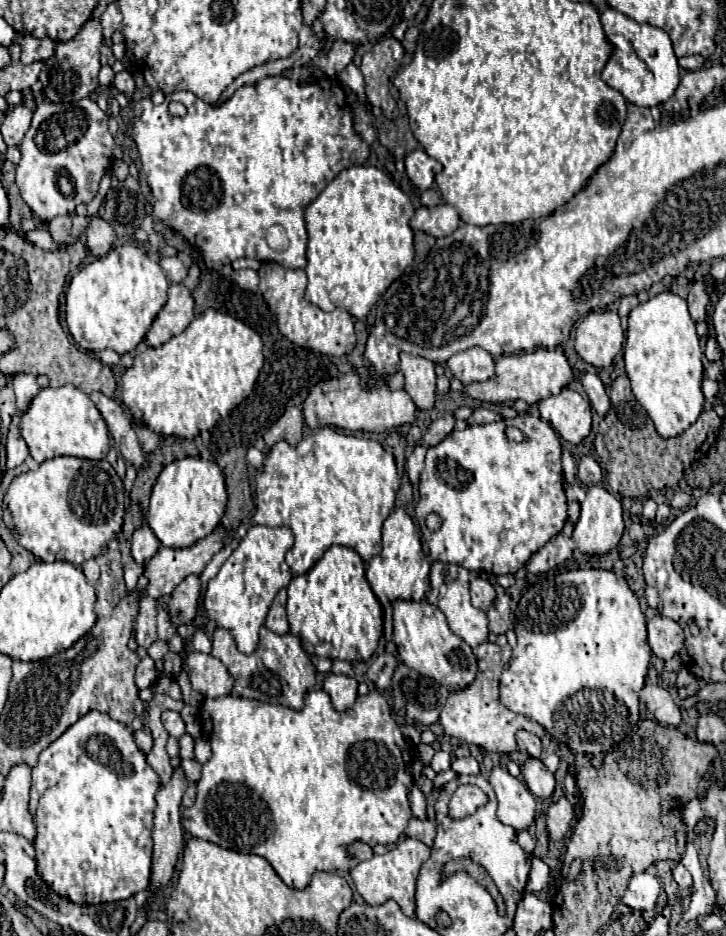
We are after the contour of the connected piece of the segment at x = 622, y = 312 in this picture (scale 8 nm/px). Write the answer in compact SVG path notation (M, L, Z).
M628 295L628 297L624 297L622 301L620 301L620 309L618 309L618 315L620 315L620 319L622 319L622 325L626 327L626 319L628 319L628 313L638 305L640 301L638 301L638 297L636 295Z

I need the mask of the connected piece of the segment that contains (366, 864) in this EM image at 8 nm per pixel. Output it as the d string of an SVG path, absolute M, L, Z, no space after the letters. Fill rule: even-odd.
M406 837L402 843L398 843L394 849L390 849L384 855L374 855L370 861L362 861L358 863L352 871L350 877L358 889L358 893L362 895L362 899L370 905L380 905L386 901L396 901L400 905L400 909L404 911L404 915L414 917L416 911L416 903L414 903L414 891L416 891L416 879L418 879L418 871L420 865L428 859L430 855L430 847L426 847L422 841L418 839L410 839Z

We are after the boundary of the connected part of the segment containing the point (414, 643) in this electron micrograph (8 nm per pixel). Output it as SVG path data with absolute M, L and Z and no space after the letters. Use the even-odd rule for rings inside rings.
M394 601L394 643L404 665L420 671L424 677L436 679L450 691L466 689L476 677L478 667L474 651L450 631L444 613L436 605L430 607L426 601Z

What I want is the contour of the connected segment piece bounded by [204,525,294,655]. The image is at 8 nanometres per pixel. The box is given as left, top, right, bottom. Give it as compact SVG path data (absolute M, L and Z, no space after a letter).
M252 525L234 553L220 567L218 575L208 581L204 607L208 619L216 621L218 627L228 629L236 639L236 645L242 653L250 655L258 647L258 631L264 625L266 613L276 597L276 593L288 587L292 573L286 565L286 551L292 547L294 535L288 527L266 527Z

